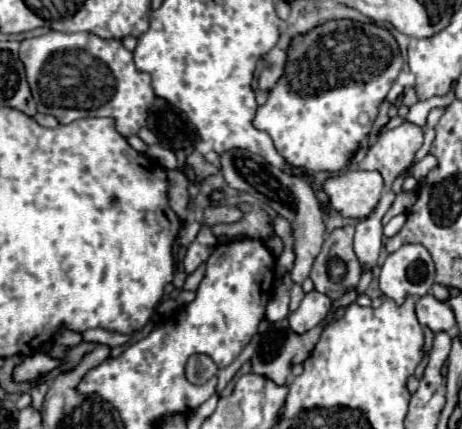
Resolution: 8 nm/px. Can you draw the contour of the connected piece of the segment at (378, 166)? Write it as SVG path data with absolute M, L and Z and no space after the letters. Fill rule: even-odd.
M403 123L395 129L383 131L379 141L367 151L359 169L379 171L387 187L413 163L415 153L423 145L423 129L413 123Z

